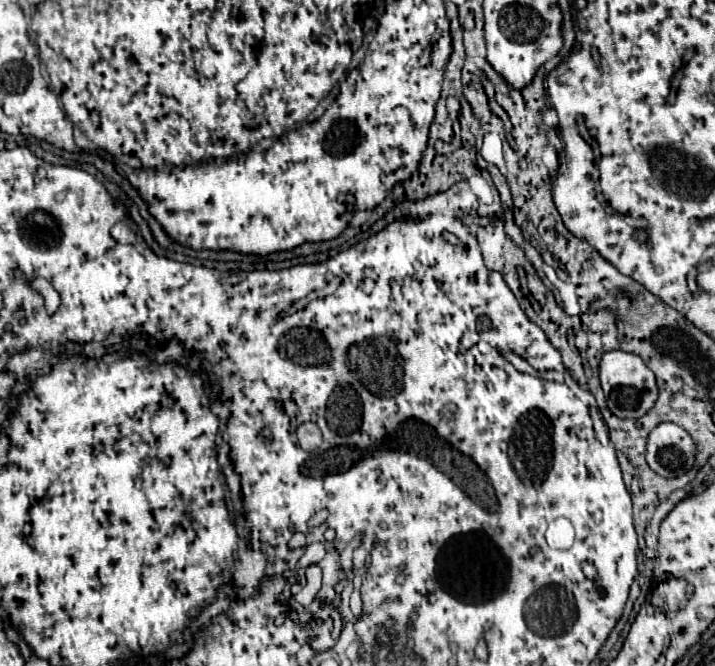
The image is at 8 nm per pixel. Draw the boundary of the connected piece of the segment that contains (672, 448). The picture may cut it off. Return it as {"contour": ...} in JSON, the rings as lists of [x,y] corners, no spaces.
{"contour":[[[675,423],[657,425],[649,433],[647,463],[661,477],[681,477],[695,463],[691,435]]]}

